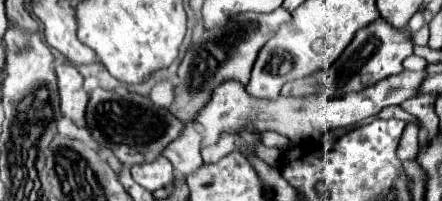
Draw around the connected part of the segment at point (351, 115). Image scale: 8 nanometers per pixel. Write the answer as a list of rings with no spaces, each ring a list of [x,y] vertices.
[[[426,68],[420,72],[404,70],[404,74],[396,74],[396,78],[386,78],[384,82],[378,82],[376,86],[368,86],[368,90],[362,90],[356,94],[346,94],[344,98],[328,98],[326,94],[314,94],[308,98],[278,96],[276,100],[256,100],[256,98],[248,96],[246,88],[240,86],[238,82],[224,82],[222,86],[218,86],[214,90],[210,102],[198,116],[198,122],[204,126],[202,144],[204,146],[214,144],[222,132],[238,134],[246,124],[250,124],[262,132],[274,130],[274,132],[284,134],[290,140],[298,142],[300,138],[314,136],[314,130],[326,132],[326,130],[334,130],[340,126],[350,126],[368,116],[376,116],[386,106],[398,106],[404,100],[418,96],[424,80],[426,80]]]

